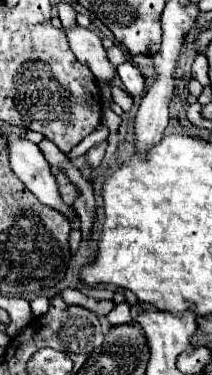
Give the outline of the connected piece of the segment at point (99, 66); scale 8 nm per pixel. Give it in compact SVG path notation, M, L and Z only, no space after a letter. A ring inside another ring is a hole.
M78 24L64 28L64 32L66 32L66 38L68 38L70 50L74 52L78 62L86 64L98 80L110 82L116 68L106 60L106 52L104 52L100 38L92 30L82 28Z

